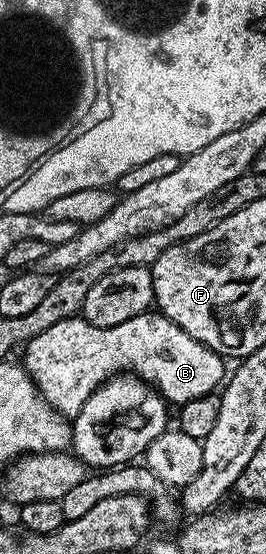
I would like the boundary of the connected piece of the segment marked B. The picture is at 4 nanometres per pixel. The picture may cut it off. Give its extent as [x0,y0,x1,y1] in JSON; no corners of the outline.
[22,312,226,420]

